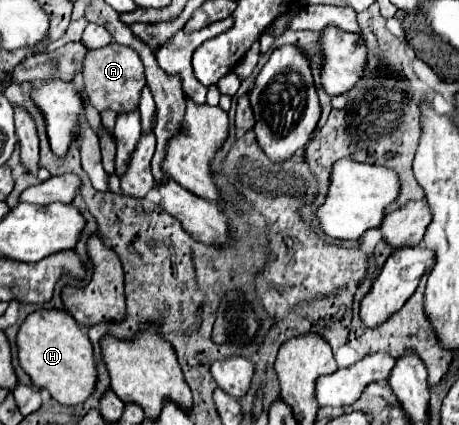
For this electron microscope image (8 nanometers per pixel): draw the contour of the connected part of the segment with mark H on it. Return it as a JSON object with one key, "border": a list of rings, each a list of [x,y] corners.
{"border":[[[37,310],[29,314],[17,334],[19,364],[39,390],[47,390],[63,406],[83,404],[97,384],[93,346],[83,328],[65,310]]]}

